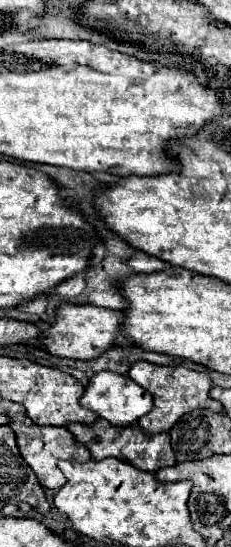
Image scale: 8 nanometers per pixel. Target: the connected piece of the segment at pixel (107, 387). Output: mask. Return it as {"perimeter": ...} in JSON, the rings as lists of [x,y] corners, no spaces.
{"perimeter":[[[99,371],[89,379],[89,385],[85,387],[79,403],[91,411],[95,411],[99,417],[107,419],[111,425],[117,427],[125,427],[135,423],[139,417],[147,415],[153,407],[153,399],[151,395],[139,387],[133,379],[129,379],[127,375],[119,375],[119,373],[111,373],[111,371]]]}

